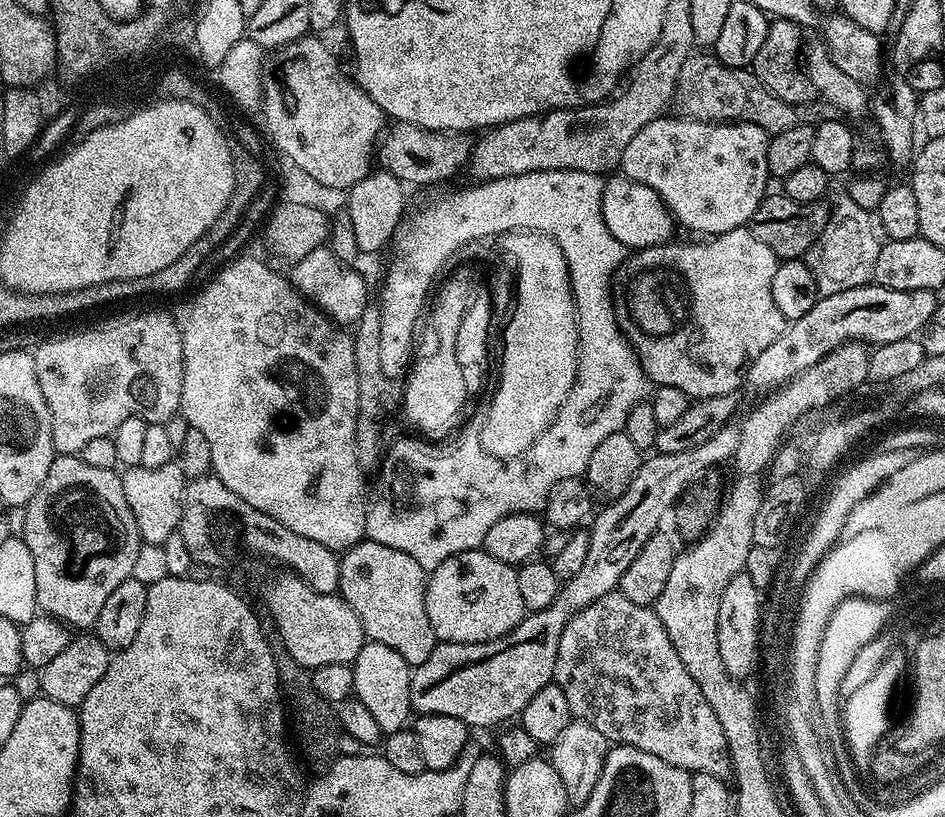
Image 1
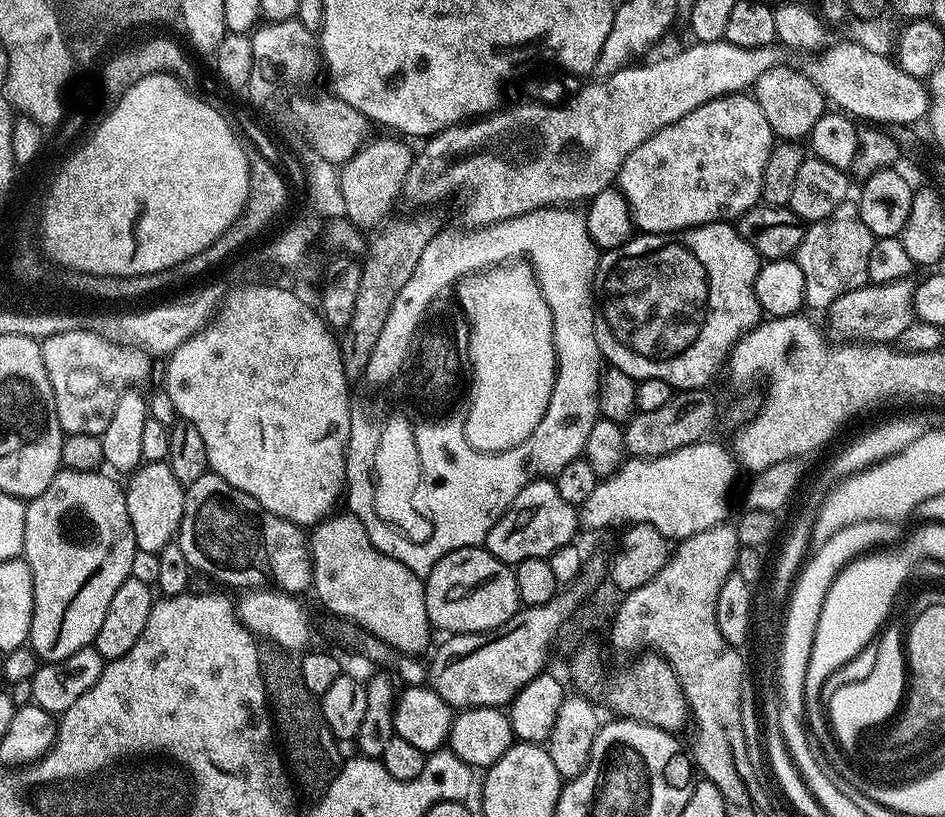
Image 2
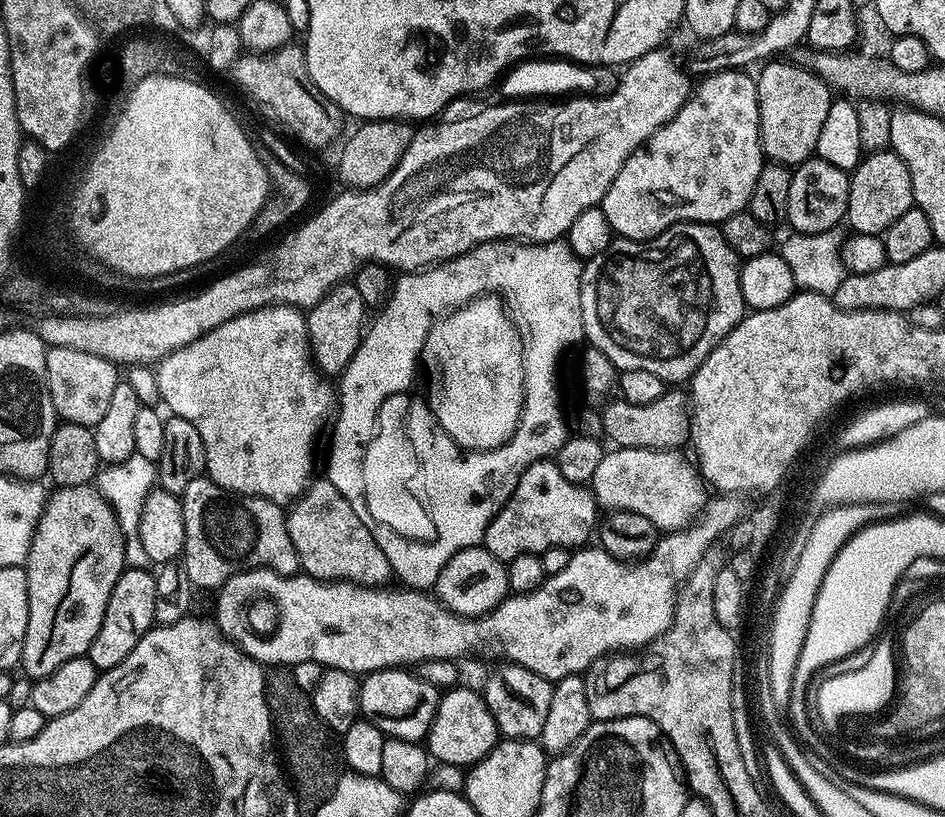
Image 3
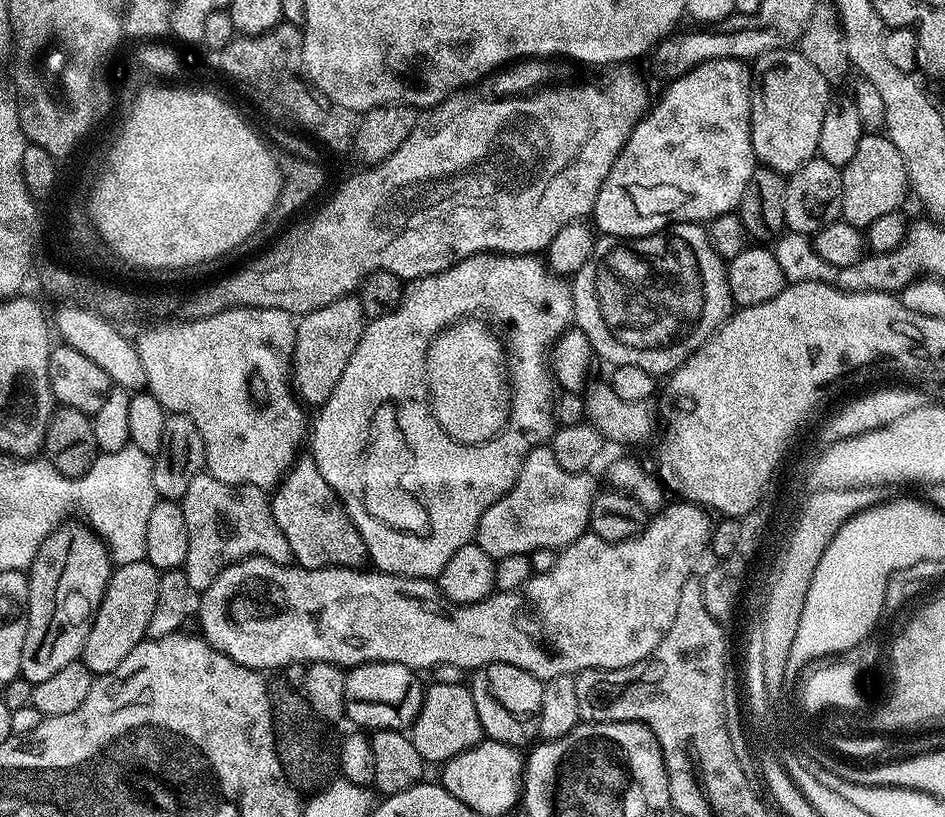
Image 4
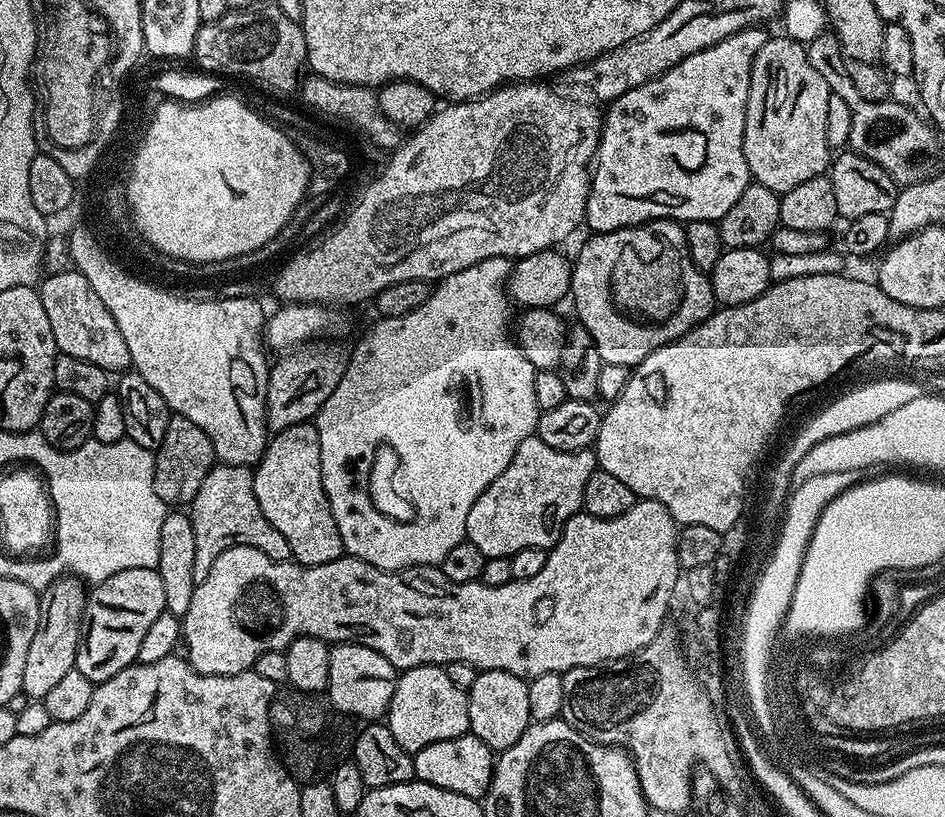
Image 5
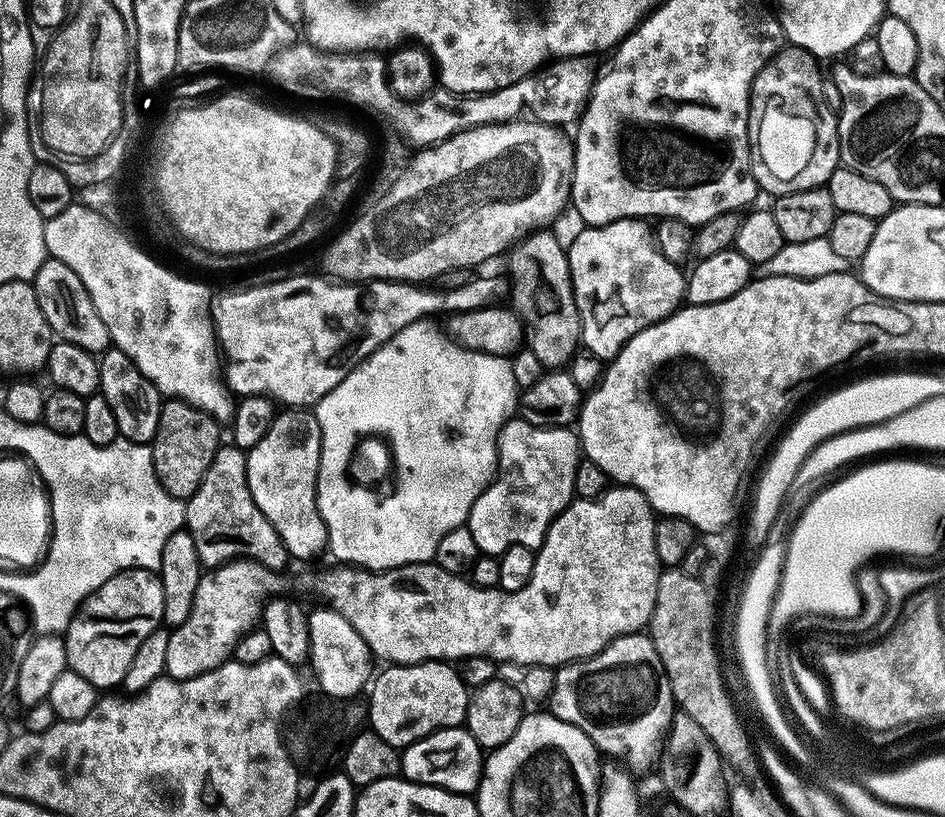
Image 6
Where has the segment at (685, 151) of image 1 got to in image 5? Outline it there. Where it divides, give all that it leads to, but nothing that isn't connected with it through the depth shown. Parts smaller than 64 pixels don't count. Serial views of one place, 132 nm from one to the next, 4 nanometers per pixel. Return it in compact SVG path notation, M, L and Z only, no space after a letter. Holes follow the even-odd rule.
M760 26L738 30L738 34L730 34L730 38L722 38L722 42L718 42L706 50L698 50L698 54L690 54L688 58L678 62L661 76L656 76L642 86L634 86L634 90L622 94L617 100L611 101L607 105L608 112L606 108L602 116L600 144L596 148L596 158L594 167L590 172L590 183L588 185L586 224L587 227L592 227L591 231L593 233L613 232L619 228L630 228L634 224L646 224L650 220L670 219L677 222L710 220L719 222L726 214L726 210L730 210L730 206L734 206L734 202L738 202L742 190L746 190L746 186L750 182L748 163L744 153L744 123L746 122L746 102L750 90L752 63L758 54L758 50L762 50L764 43L770 39L769 33L764 33L764 30Z

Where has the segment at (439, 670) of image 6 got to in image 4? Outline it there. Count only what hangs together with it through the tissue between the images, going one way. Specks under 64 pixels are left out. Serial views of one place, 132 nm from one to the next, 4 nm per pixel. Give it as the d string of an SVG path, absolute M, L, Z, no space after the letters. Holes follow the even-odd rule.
M429 683L424 690L424 701L416 720L410 726L410 735L414 742L414 750L422 754L422 758L435 766L443 765L445 760L462 754L462 750L470 750L475 744L485 739L482 722L478 722L478 710L474 706L471 687L463 684Z

